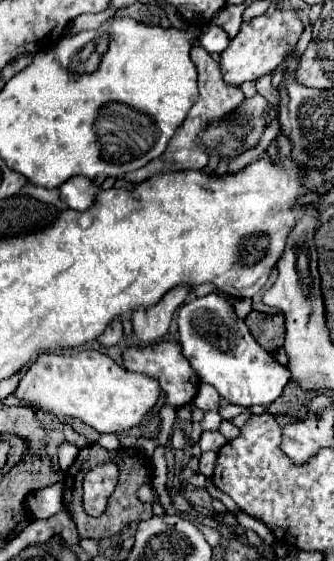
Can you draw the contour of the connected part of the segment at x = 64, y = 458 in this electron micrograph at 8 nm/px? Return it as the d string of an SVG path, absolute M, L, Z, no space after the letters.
M63 443L58 449L58 461L60 469L64 472L74 463L79 449L71 443Z

